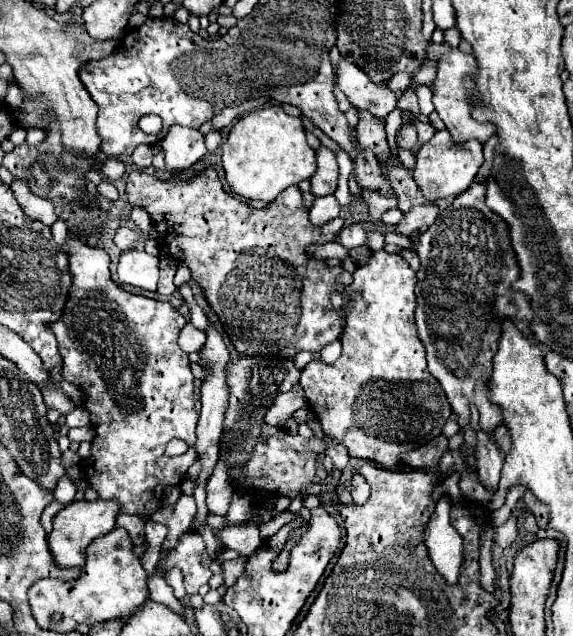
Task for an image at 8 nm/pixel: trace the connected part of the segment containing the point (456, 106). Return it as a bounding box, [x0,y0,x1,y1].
[431,49,495,143]

